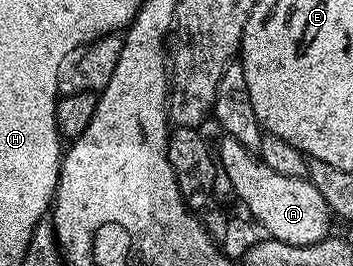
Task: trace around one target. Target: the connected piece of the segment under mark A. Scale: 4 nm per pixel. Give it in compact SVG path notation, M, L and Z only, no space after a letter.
M224 135L223 141L217 144L217 162L221 167L222 175L226 176L231 184L231 192L241 203L247 207L247 212L264 228L266 235L273 240L280 240L289 246L313 246L321 242L332 231L332 213L327 207L325 198L321 198L317 186L304 178L285 178L285 174L277 174L277 170L269 170L265 162L260 160L258 155L252 154L241 142L237 142L232 136Z

